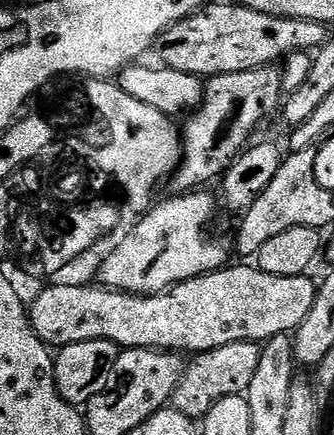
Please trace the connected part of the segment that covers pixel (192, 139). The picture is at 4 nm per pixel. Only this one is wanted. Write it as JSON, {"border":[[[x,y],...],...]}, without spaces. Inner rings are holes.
{"border":[[[274,65],[253,68],[249,72],[229,72],[218,74],[215,78],[206,79],[203,97],[193,113],[181,126],[181,161],[174,171],[173,179],[183,192],[191,192],[203,188],[206,182],[222,179],[227,167],[239,157],[241,151],[252,141],[251,133],[259,126],[259,121],[278,107],[281,102],[281,74]]]}

